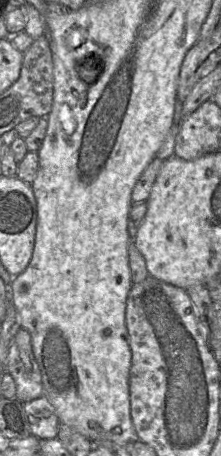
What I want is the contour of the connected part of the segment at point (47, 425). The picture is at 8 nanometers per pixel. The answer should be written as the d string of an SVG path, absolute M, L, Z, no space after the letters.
M45 394L23 403L23 408L32 435L39 440L57 438L60 420L54 406Z

